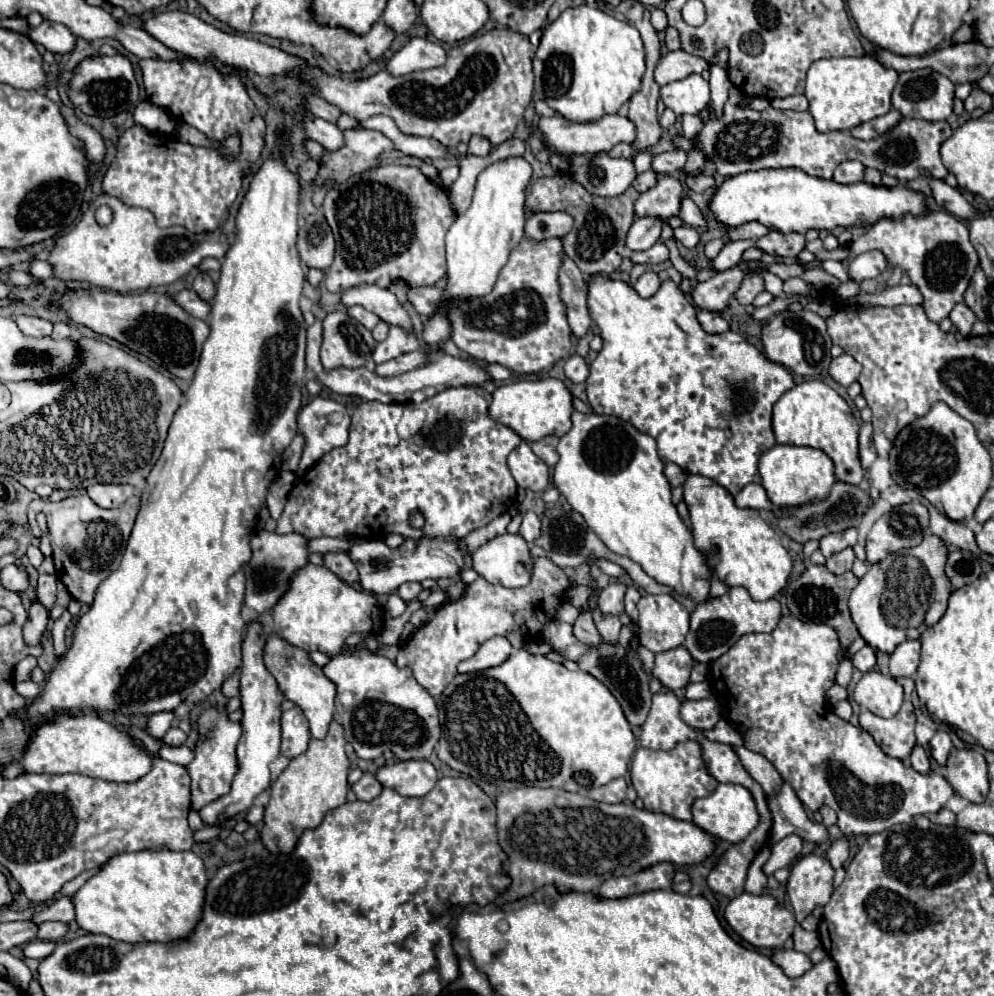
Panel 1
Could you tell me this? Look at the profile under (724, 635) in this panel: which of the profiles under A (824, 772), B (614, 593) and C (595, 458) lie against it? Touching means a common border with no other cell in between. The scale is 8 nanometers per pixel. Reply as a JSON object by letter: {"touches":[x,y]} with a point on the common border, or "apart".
{"A":{"touches":[746,634]},"B":"apart","C":{"touches":[702,601]}}

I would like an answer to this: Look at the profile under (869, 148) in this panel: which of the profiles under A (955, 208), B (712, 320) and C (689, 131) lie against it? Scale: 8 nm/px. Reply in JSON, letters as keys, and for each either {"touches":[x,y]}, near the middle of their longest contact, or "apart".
{"A":{"touches":[935,178]},"B":"apart","C":{"touches":[696,135]}}

